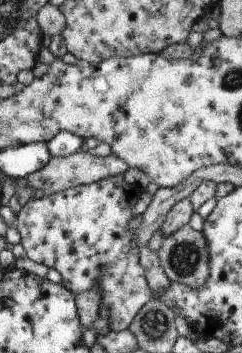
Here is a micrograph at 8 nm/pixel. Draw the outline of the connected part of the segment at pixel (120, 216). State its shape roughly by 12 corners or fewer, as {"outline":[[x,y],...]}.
{"outline":[[122,175],[33,198],[27,257],[75,294],[99,288],[110,330],[155,298]]}

